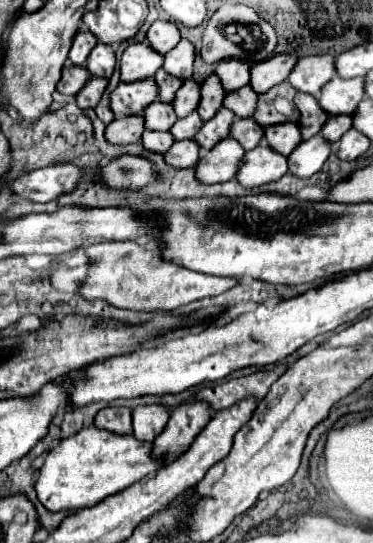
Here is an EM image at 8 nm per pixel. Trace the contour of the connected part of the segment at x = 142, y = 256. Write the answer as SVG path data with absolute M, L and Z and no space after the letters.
M150 239L144 243L106 241L106 243L88 245L86 255L90 259L90 269L78 293L86 301L102 299L120 309L174 311L180 305L188 305L190 301L220 295L238 283L238 279L202 275L202 273L194 273L190 269L178 267L174 263L166 263L158 255L158 247L160 243L156 243L156 239Z

